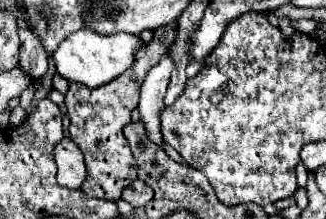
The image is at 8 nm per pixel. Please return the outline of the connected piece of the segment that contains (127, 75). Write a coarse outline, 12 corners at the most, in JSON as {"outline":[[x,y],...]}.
{"outline":[[155,30],[137,64],[113,84],[65,94],[69,136],[85,156],[81,190],[119,200],[137,178],[123,136],[147,72],[159,62]]}

